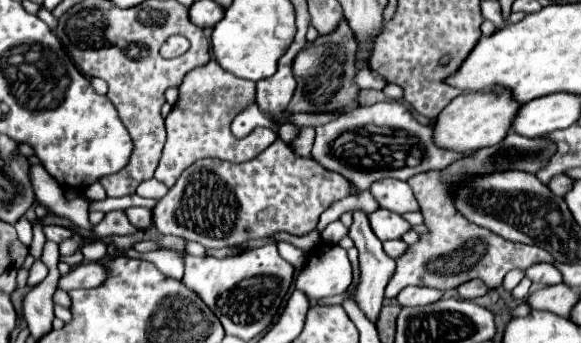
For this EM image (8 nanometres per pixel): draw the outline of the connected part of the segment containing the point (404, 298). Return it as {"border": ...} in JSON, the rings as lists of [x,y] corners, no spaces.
{"border":[[[406,287],[398,293],[398,303],[402,307],[410,305],[430,305],[434,301],[440,301],[444,297],[444,291],[440,289],[430,289],[430,287]]]}

